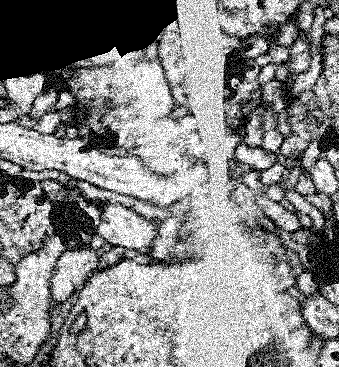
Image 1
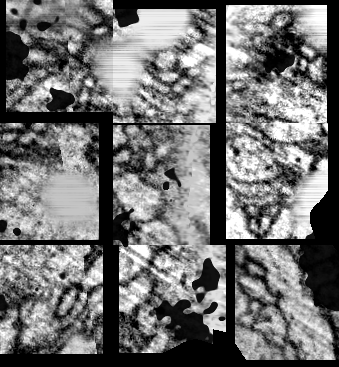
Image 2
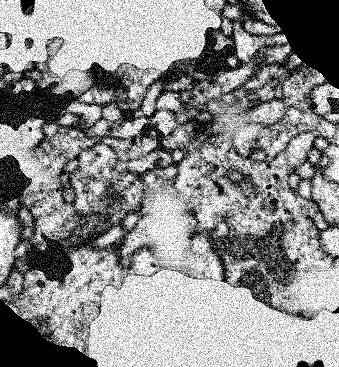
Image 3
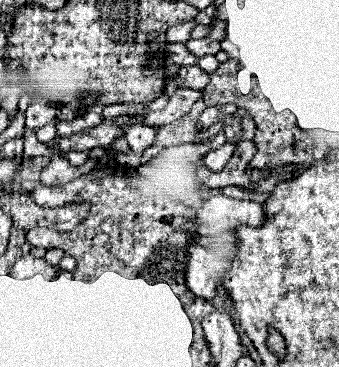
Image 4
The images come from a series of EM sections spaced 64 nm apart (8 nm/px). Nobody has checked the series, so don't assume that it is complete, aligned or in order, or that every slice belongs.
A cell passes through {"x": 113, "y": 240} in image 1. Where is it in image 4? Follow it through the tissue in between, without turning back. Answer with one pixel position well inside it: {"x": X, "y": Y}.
{"x": 221, "y": 213}

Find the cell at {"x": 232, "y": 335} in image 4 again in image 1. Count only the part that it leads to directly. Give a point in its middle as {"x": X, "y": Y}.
{"x": 70, "y": 271}

